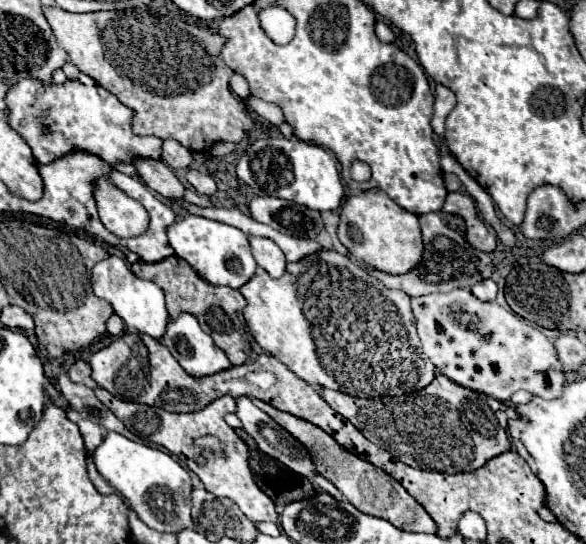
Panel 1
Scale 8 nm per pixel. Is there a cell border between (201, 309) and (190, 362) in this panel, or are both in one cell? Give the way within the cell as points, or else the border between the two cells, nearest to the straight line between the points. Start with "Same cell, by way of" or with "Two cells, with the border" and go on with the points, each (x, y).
Two cells, with the border (171, 320), (175, 321), (183, 312), (195, 316), (201, 328), (211, 336), (215, 346), (218, 346), (225, 352), (233, 366)

